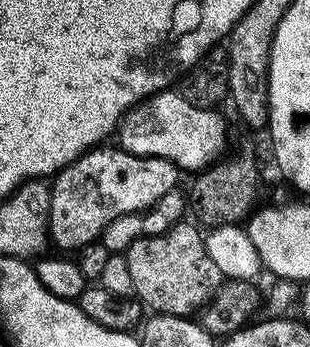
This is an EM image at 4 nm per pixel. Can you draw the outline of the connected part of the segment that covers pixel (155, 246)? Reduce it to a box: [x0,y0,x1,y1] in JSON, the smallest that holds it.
[125,222,225,316]

